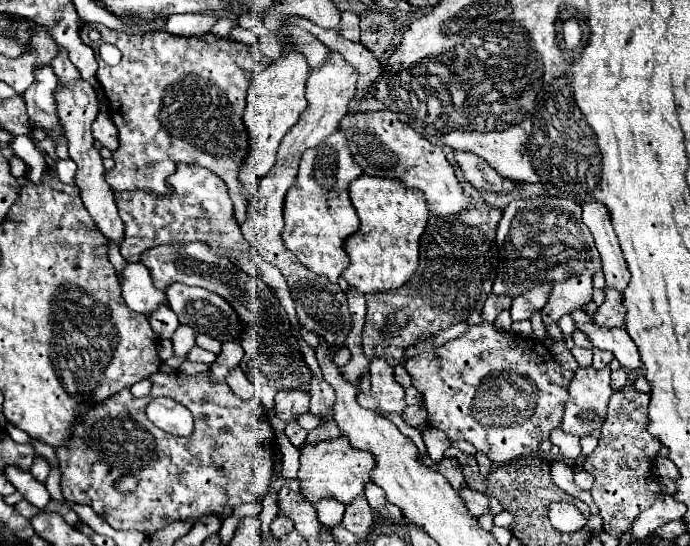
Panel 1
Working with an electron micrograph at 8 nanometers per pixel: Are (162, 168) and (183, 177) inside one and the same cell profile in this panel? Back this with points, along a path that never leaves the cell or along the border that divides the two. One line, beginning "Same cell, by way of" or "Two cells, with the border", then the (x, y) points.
Two cells, with the border (114, 192), (141, 190), (163, 197), (170, 197), (172, 187), (167, 181), (177, 170), (177, 165), (179, 163), (188, 163), (199, 166)

